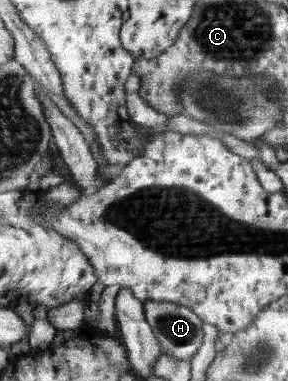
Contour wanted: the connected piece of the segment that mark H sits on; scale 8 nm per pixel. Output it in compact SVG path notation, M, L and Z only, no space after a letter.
M150 300L145 303L145 313L164 351L172 352L176 359L181 360L193 358L199 352L204 341L203 318L192 308L176 302Z

